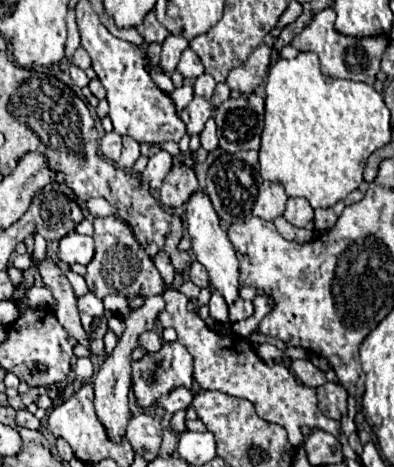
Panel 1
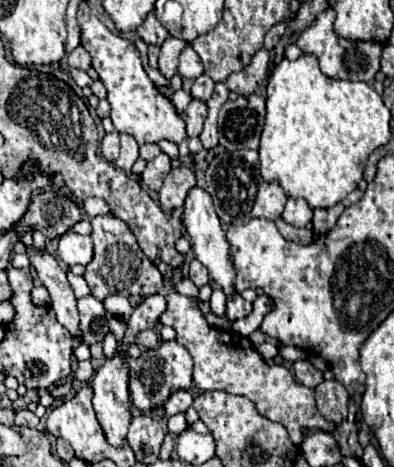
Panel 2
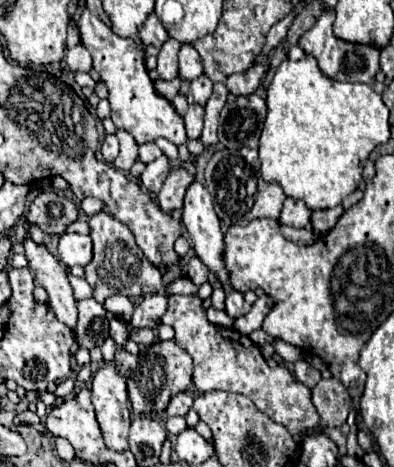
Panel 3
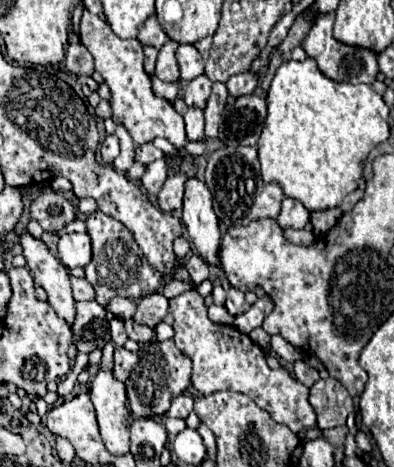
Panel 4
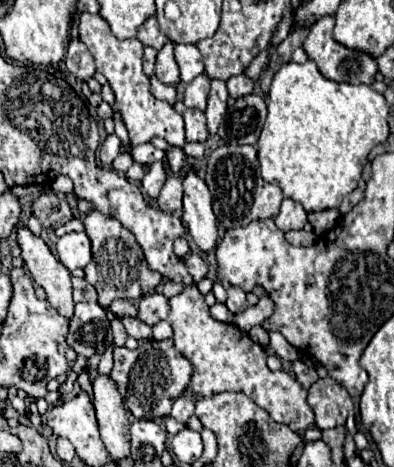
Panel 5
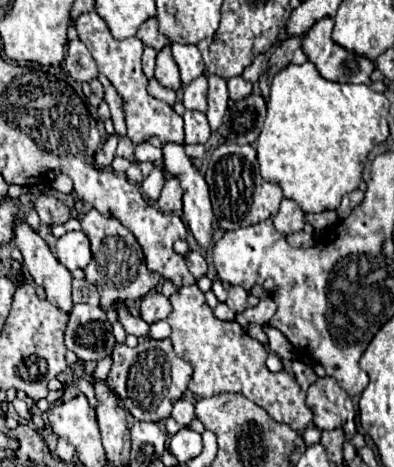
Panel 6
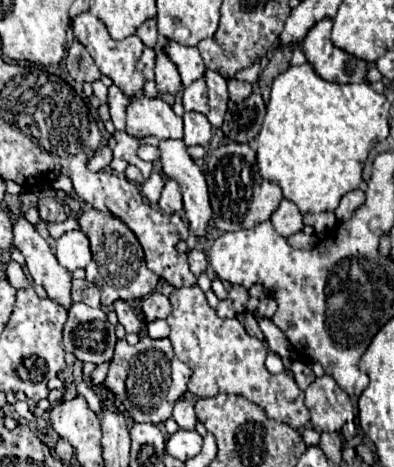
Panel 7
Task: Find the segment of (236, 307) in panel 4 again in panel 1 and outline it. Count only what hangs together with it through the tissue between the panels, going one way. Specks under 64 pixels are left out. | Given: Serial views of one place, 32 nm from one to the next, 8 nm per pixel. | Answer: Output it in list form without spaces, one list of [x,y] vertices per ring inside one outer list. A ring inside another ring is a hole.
[[[240,298],[240,300],[236,300],[236,304],[230,304],[230,306],[228,306],[228,318],[230,318],[230,322],[246,320],[252,312],[254,312],[252,302],[242,300],[242,298]]]

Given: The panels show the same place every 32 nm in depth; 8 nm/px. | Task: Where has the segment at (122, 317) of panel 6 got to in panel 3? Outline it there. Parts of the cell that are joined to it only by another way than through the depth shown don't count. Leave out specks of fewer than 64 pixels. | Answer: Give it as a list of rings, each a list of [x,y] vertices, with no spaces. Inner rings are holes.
[[[128,328],[128,336],[136,344],[144,344],[144,346],[148,346],[148,344],[152,344],[156,340],[156,336],[154,336],[154,332],[150,328]]]

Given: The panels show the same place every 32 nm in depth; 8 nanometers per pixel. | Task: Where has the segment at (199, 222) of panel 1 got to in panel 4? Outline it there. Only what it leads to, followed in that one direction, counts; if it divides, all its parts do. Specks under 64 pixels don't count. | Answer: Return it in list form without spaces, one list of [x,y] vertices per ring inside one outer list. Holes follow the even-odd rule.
[[[188,178],[184,186],[186,192],[184,192],[182,222],[186,224],[198,254],[208,264],[218,264],[220,228],[218,218],[212,210],[212,194],[208,192],[206,184],[198,178]]]

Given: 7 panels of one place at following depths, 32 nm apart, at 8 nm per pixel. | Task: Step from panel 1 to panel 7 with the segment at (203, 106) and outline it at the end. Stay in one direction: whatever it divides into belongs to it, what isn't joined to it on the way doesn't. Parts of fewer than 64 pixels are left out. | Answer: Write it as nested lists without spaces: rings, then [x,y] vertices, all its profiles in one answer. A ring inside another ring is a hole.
[[[186,112],[184,114],[184,138],[186,146],[208,146],[212,138],[212,124],[204,114]]]

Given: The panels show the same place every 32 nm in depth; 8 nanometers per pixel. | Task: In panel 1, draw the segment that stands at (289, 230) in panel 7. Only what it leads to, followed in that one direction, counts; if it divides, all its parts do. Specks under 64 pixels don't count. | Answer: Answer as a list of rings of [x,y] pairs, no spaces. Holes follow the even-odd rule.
[[[288,198],[288,204],[286,204],[286,210],[284,210],[282,216],[284,216],[292,226],[304,228],[308,222],[312,222],[314,210],[312,210],[312,206],[308,204],[308,200],[304,200],[304,198]]]

